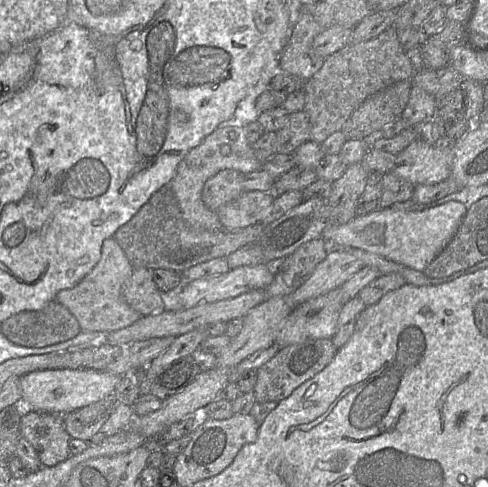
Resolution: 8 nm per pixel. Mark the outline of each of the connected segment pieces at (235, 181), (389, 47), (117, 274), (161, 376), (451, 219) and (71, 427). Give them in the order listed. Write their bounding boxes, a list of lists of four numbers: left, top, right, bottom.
[[202,169,243,212],[304,27,413,144],[54,237,142,333],[150,356,201,401],[322,201,466,272],[62,393,116,441]]

